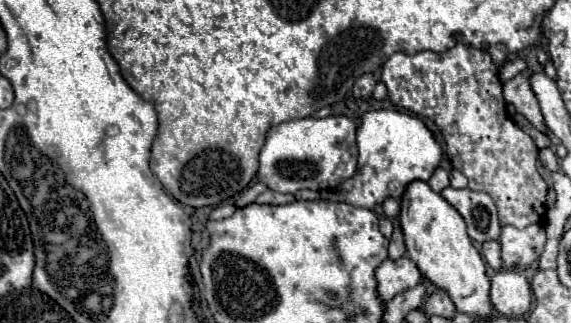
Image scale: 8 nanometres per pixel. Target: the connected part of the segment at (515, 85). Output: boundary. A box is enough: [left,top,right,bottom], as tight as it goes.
[503,74,547,132]

